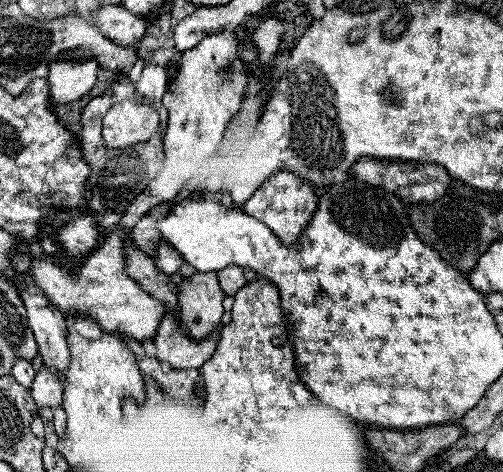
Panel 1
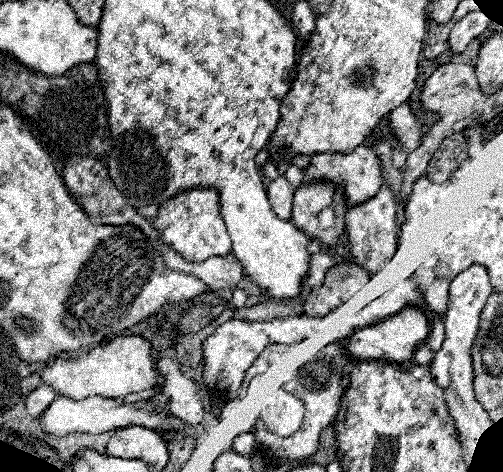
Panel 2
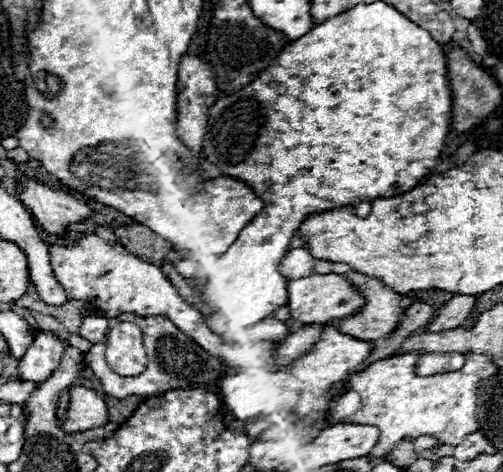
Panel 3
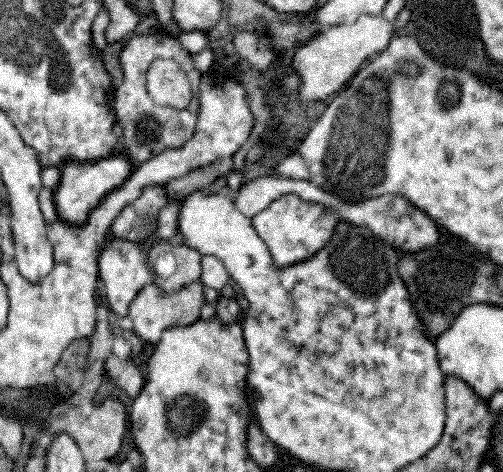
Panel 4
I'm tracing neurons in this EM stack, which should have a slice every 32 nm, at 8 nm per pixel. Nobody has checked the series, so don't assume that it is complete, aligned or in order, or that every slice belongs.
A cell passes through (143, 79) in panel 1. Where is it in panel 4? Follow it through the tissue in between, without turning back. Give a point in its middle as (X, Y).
(202, 61)

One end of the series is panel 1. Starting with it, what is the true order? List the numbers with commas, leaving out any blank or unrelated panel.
1, 3, 2, 4

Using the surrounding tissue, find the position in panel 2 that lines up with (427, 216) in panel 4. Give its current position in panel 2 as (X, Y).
(70, 191)

